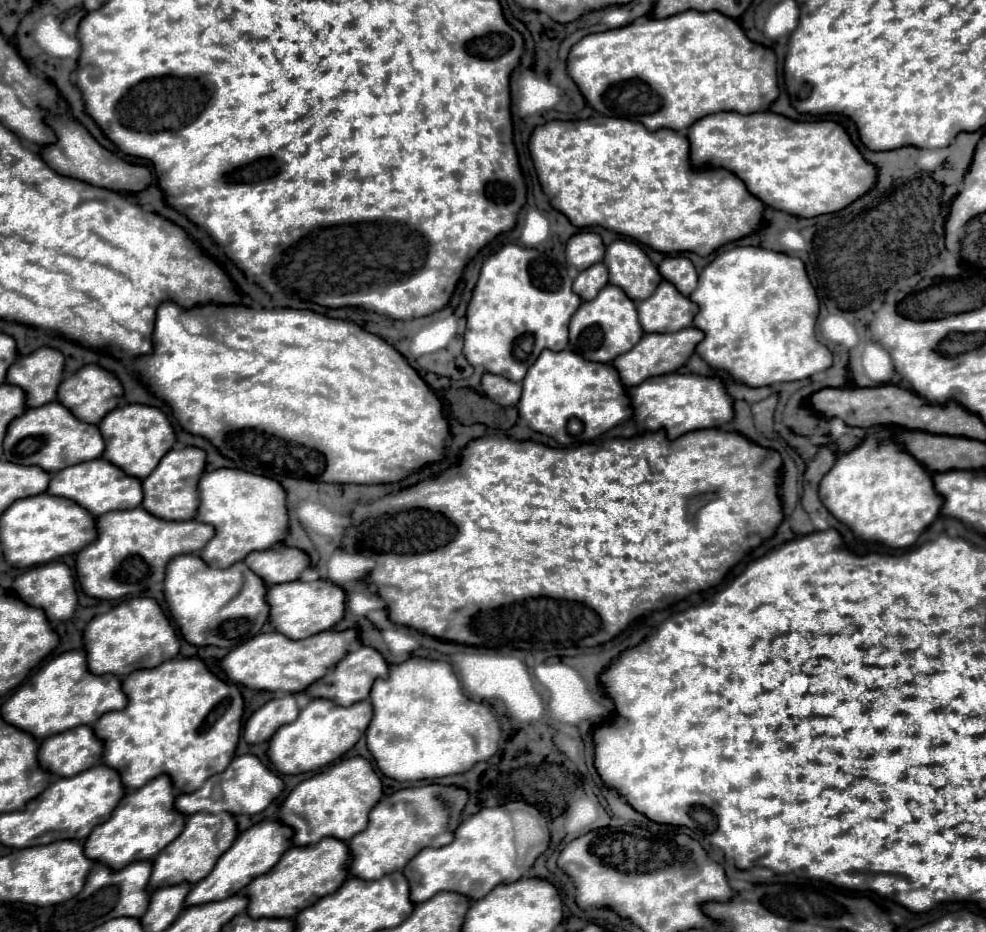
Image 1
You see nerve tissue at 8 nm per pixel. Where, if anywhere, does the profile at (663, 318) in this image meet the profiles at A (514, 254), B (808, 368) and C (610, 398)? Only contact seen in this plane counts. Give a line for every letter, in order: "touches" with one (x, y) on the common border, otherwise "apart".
A: apart
B: touches (697, 306)
C: apart

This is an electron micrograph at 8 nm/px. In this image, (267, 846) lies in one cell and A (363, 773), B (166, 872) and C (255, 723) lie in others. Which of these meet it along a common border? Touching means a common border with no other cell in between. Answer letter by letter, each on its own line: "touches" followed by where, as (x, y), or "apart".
A: touches (288, 827)
B: touches (215, 861)
C: apart

